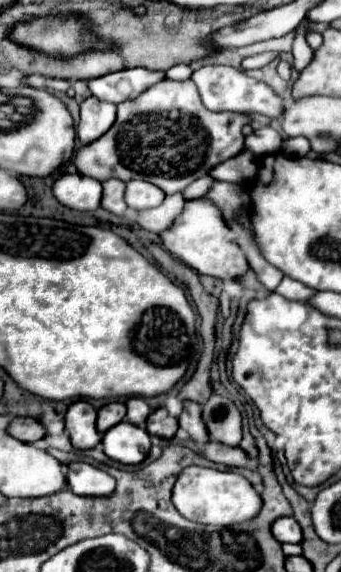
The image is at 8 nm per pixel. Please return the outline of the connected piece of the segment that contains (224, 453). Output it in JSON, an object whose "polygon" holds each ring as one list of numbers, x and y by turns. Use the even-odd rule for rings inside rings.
{"polygon":[[207,442,205,458,209,458,215,464,225,464,229,468,249,466,249,454,245,454,239,446,231,448,231,446,223,446,219,442]]}

